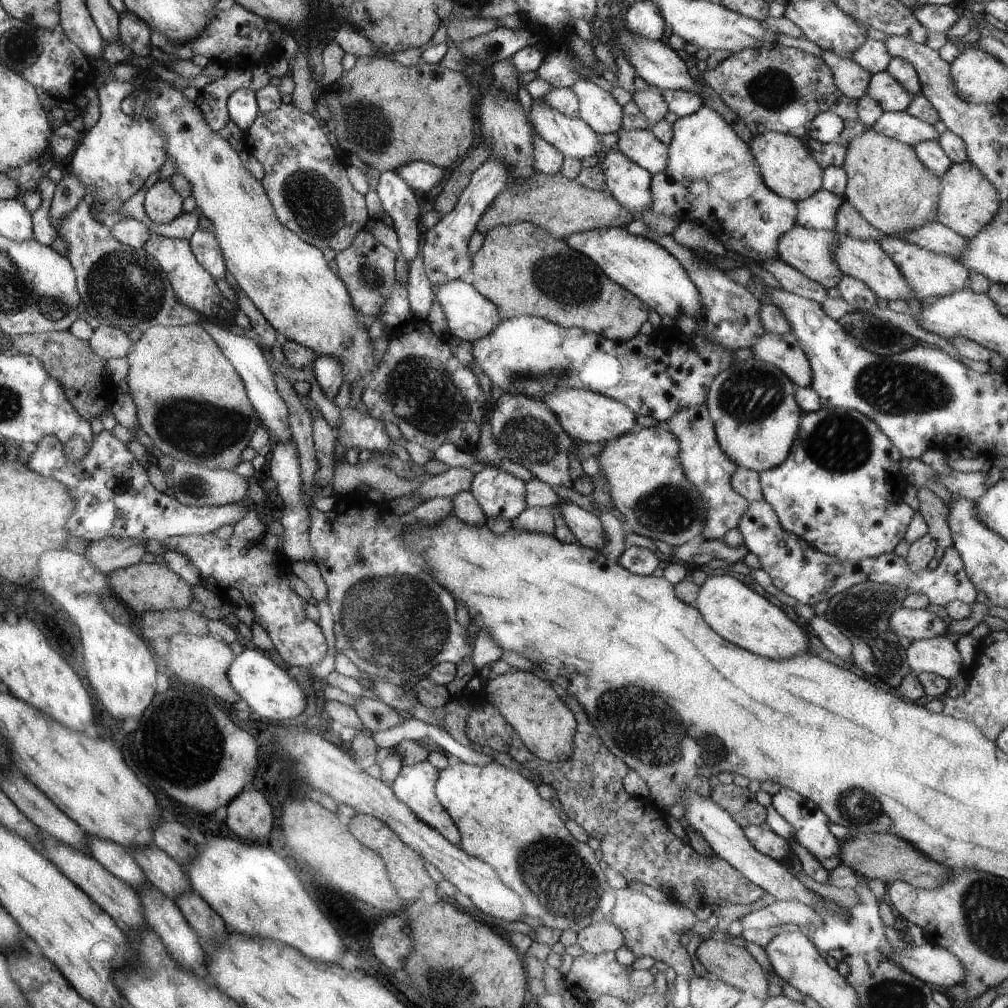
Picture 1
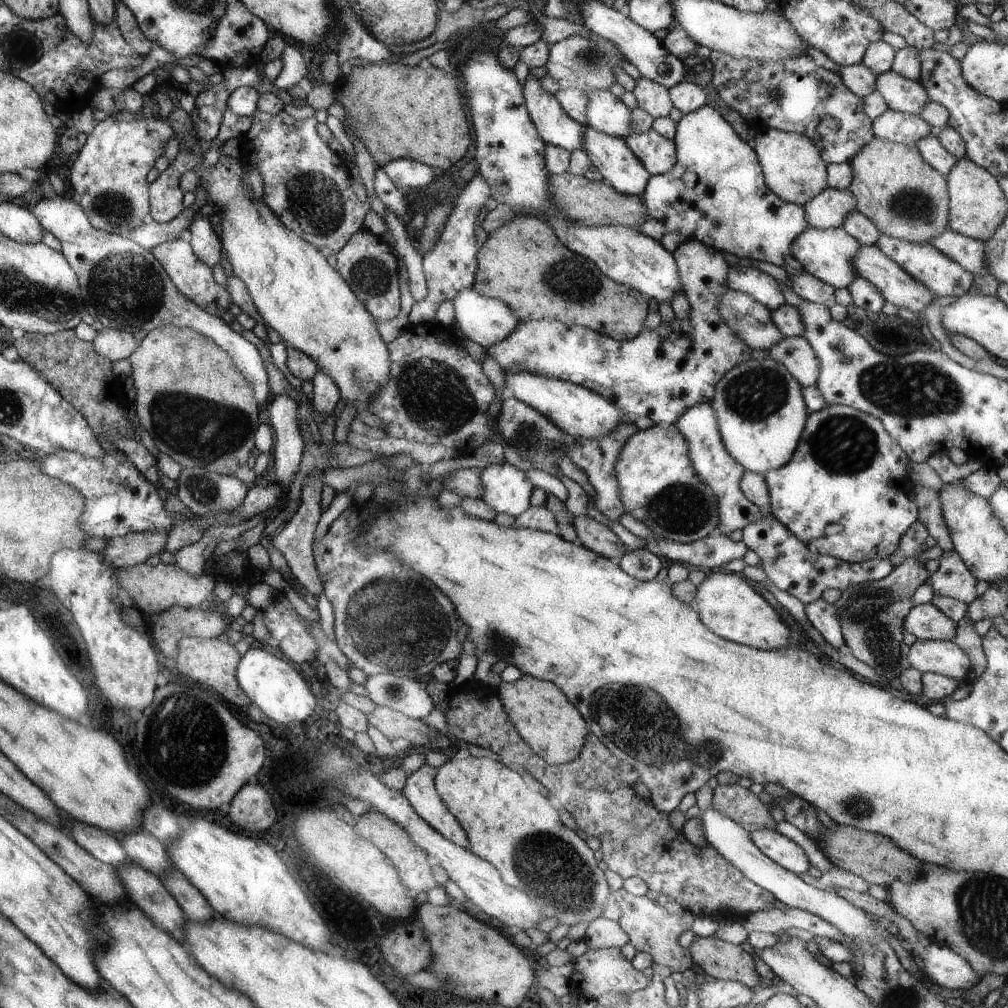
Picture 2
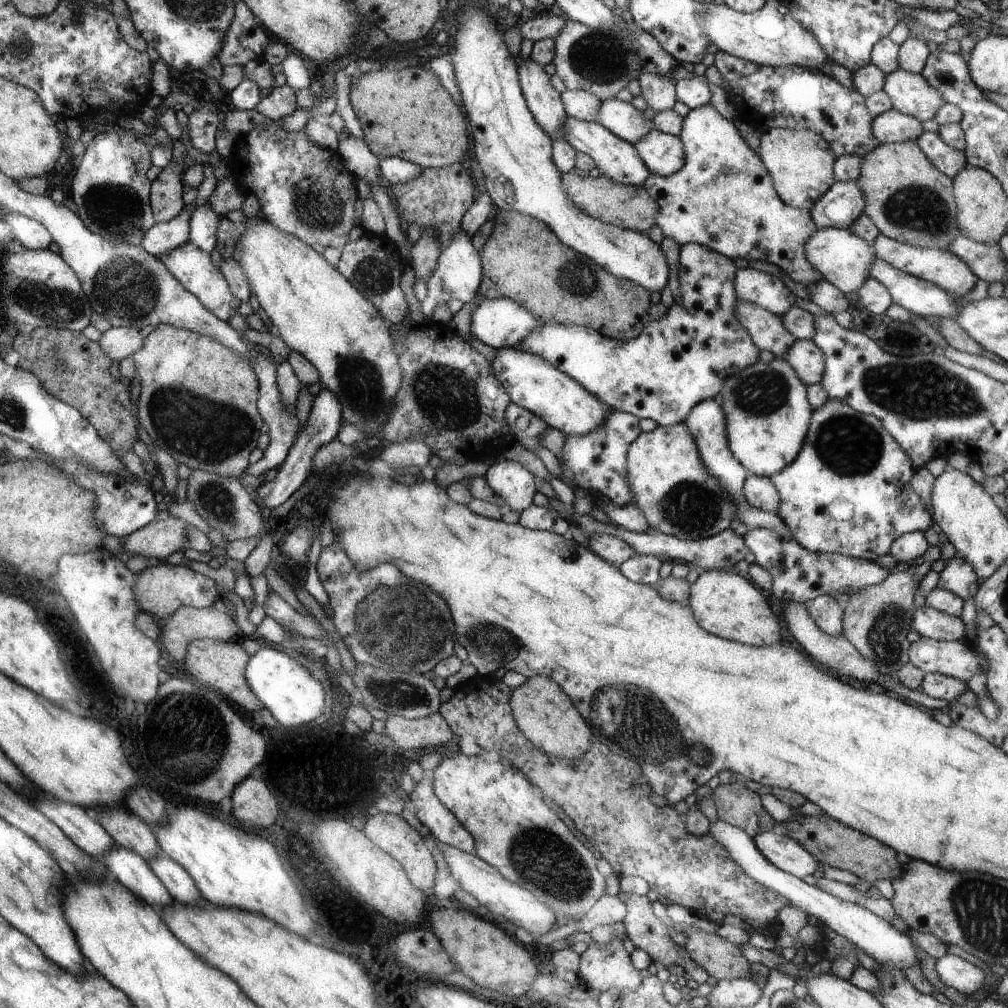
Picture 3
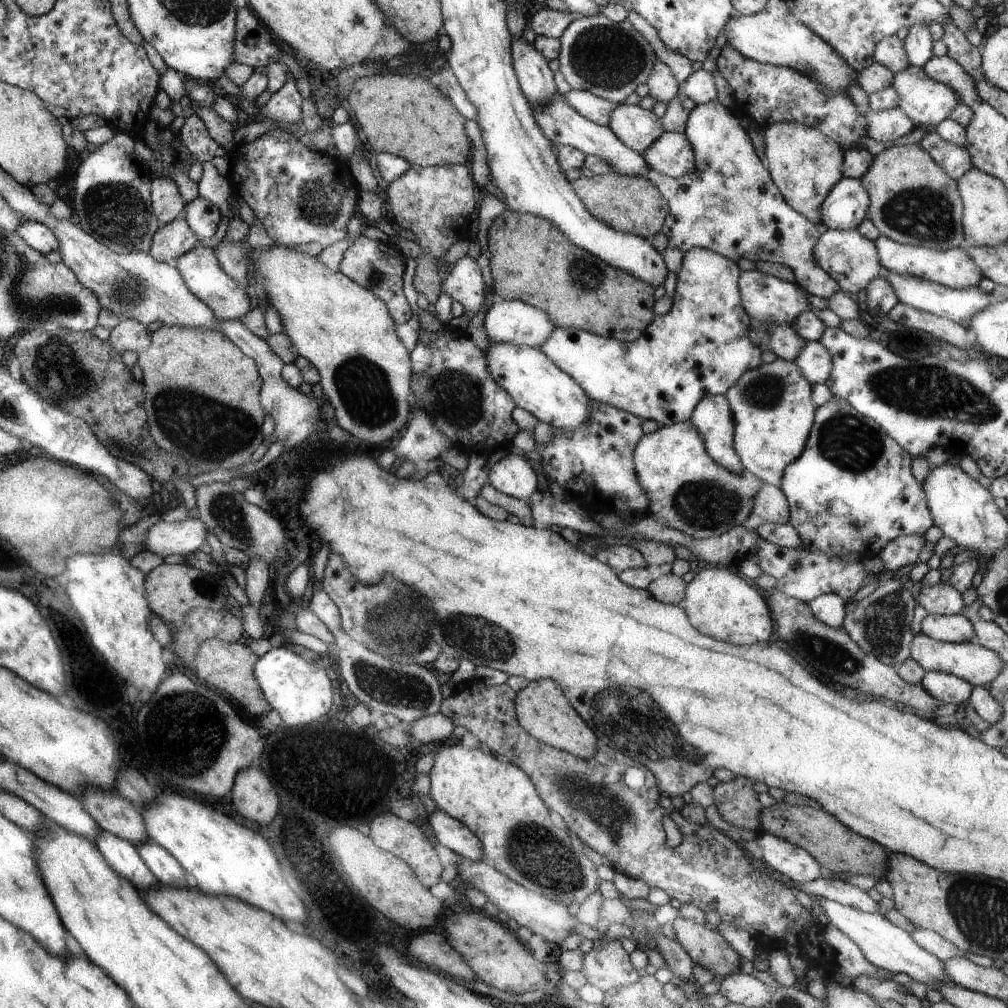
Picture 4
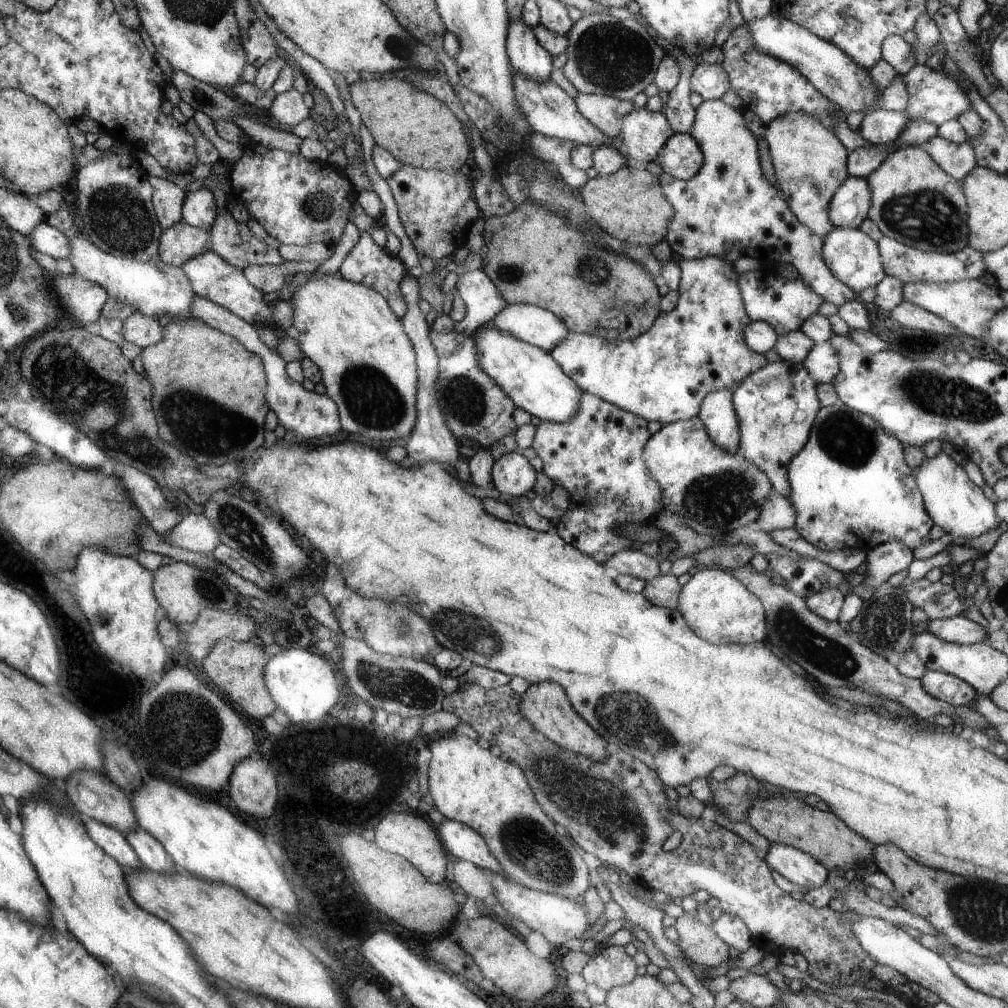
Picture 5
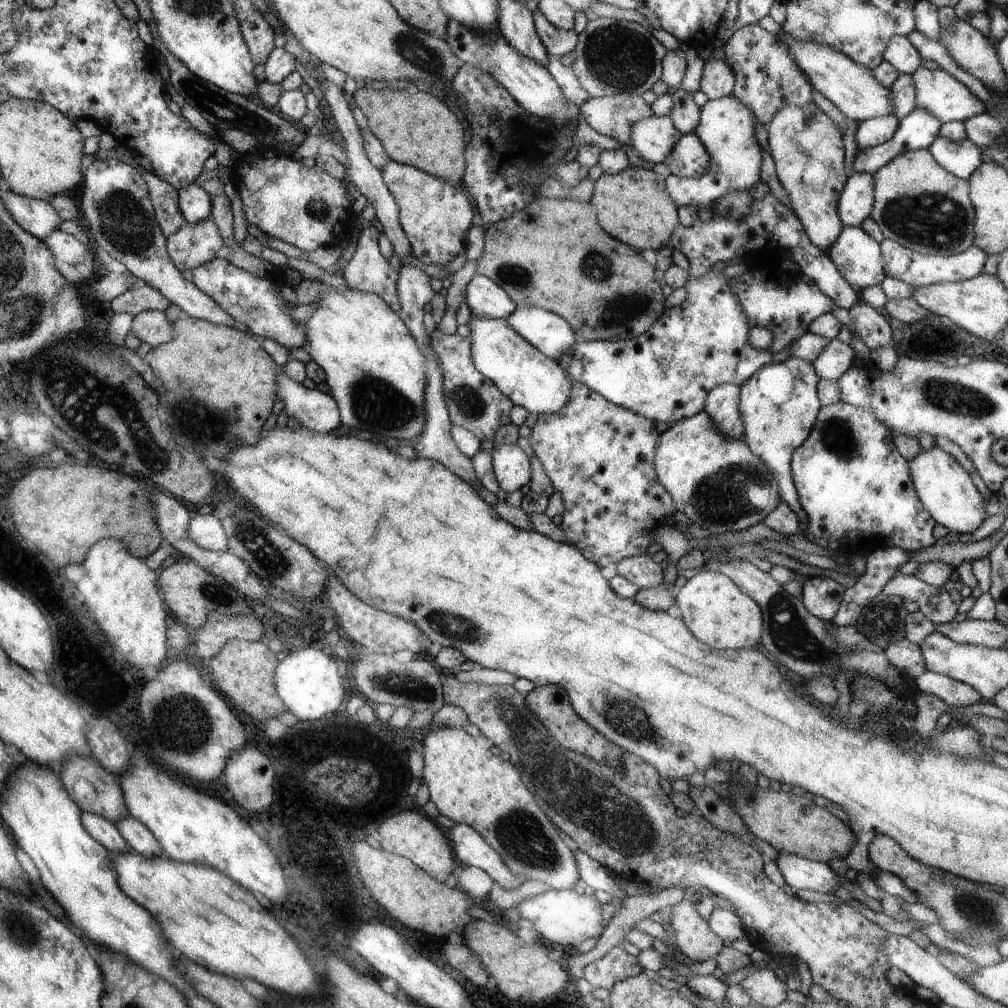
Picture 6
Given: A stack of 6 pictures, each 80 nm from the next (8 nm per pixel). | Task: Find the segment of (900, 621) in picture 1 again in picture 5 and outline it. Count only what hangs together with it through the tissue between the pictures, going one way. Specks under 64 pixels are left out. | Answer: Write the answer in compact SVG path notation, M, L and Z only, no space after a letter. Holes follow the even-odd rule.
M956 615L949 619L928 620L928 622L929 632L946 642L961 645L987 642L988 633L984 625L964 615Z

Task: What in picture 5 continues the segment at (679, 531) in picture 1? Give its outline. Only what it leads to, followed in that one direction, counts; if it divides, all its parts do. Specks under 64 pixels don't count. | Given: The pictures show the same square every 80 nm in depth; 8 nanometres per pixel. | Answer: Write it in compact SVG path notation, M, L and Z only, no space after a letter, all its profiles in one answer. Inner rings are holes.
M698 417L663 425L648 439L643 459L645 469L661 486L665 508L679 514L687 526L706 536L714 537L750 526L760 516L761 504L773 493L768 476L740 452L730 454L728 451L721 451L721 448L713 443L708 429Z

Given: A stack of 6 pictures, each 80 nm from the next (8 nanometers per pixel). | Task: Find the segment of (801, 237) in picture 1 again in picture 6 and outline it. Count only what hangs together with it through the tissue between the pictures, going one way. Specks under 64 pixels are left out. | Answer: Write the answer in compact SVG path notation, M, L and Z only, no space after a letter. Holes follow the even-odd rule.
M845 226L828 256L854 288L866 288L886 278L880 243L861 226Z

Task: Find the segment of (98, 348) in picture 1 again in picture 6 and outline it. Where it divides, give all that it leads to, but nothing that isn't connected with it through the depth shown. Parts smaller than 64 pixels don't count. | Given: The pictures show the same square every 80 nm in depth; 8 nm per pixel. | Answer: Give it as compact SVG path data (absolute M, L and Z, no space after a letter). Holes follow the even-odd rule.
M148 309L137 314L131 324L131 331L144 344L151 344L153 347L175 339L172 323L168 321L166 313L158 309Z

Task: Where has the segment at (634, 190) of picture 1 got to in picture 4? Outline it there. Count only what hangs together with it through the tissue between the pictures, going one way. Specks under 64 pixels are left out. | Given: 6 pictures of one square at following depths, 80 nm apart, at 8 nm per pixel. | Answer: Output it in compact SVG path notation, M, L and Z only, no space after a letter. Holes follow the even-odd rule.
M556 93L549 103L542 103L531 106L536 124L556 145L568 145L580 149L587 155L601 156L607 160L613 168L612 171L624 173L625 175L646 176L647 163L645 158L627 147L616 135L612 129L597 125L595 122L584 118L575 108L566 100L563 94Z

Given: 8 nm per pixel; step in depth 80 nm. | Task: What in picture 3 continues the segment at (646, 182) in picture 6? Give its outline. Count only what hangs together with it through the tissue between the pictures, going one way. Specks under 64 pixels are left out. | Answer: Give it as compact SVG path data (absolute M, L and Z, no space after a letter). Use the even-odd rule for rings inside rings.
M575 171L562 173L562 180L569 199L587 215L610 223L623 229L630 229L647 234L655 224L656 213L659 210L657 200L653 199L643 186L632 186L615 183L608 175L592 177L576 175Z

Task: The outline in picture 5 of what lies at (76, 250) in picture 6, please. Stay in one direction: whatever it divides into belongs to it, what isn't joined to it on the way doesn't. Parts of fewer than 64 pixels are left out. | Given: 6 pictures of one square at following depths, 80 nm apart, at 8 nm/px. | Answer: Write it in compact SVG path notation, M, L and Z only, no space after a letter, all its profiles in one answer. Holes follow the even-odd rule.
M40 223L28 235L33 247L42 254L54 257L54 260L68 259L71 251L71 240L65 233L51 227L48 223Z

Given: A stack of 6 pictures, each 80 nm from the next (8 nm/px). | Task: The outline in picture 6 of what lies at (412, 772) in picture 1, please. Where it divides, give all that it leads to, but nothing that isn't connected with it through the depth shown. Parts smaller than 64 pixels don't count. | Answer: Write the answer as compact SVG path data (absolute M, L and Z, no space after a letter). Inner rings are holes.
M464 823L456 824L448 830L453 851L462 865L472 865L487 872L504 890L514 890L527 881L524 875L512 872L502 857L475 828Z

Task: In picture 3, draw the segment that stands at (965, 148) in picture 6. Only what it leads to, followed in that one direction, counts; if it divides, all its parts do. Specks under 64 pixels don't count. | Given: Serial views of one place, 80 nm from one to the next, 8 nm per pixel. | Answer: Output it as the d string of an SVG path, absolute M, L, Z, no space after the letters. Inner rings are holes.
M923 132L916 141L930 162L950 179L967 165L965 152L946 144L937 132Z

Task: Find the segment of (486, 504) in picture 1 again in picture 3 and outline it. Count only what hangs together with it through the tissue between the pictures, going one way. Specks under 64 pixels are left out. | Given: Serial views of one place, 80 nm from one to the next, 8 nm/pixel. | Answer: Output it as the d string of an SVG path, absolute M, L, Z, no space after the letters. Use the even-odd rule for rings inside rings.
M506 459L494 462L484 478L492 490L503 498L504 511L521 513L532 504L537 493L534 475L520 462Z

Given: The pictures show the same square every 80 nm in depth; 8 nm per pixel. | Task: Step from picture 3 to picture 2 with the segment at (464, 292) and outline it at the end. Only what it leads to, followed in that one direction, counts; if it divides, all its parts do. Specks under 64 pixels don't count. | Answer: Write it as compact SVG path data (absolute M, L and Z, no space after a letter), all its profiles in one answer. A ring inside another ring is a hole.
M481 175L472 177L465 190L457 198L455 207L449 214L437 243L423 257L423 271L429 294L424 300L413 304L409 314L410 322L414 324L431 322L436 314L436 309L442 302L453 299L463 289L473 288L478 270L477 254L482 249L474 235L474 224L476 224L476 215L490 199L492 199L491 190L485 178Z

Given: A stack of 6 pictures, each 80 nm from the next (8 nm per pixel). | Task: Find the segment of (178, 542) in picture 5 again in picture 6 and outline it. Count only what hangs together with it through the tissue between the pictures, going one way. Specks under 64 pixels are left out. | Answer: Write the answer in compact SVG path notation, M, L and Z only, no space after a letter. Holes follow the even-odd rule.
M214 513L200 516L192 514L189 533L203 547L215 551L228 551L230 538L227 537L222 523Z

